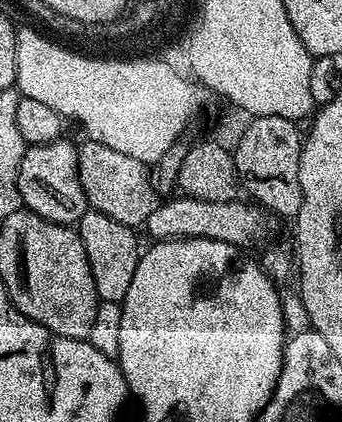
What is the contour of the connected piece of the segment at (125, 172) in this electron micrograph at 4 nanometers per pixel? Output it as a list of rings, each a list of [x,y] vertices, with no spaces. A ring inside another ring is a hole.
[[[90,139],[84,143],[78,147],[77,165],[84,196],[90,207],[123,225],[132,228],[144,225],[161,201],[152,186],[148,167],[141,160],[128,157],[114,147],[104,146]]]

